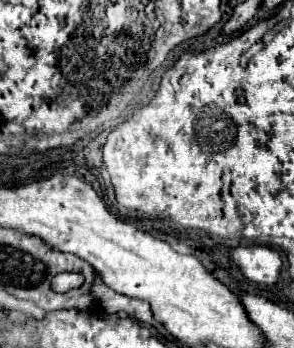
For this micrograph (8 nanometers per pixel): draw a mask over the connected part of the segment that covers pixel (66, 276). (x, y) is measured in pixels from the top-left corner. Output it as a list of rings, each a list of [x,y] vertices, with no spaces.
[[[59,273],[55,279],[53,279],[53,291],[55,293],[67,293],[71,289],[77,289],[83,285],[83,277],[79,273]]]

